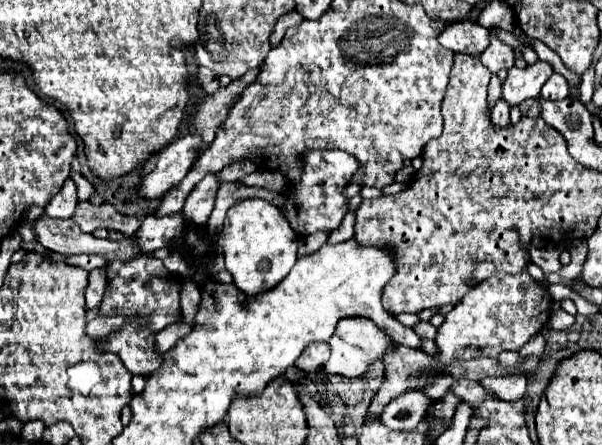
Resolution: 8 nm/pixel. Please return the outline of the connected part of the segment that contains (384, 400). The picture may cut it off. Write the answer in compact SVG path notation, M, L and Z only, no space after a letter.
M395 343L395 349L391 349L391 353L387 353L387 357L383 357L383 365L385 365L385 381L381 385L381 389L377 391L369 413L363 421L363 425L367 425L367 421L375 421L375 417L379 417L385 409L385 405L395 399L397 395L405 393L409 390L422 390L431 383L412 383L409 381L409 375L415 375L417 371L421 371L423 367L431 365L433 357L427 355L425 351L419 349L403 349L401 345Z

